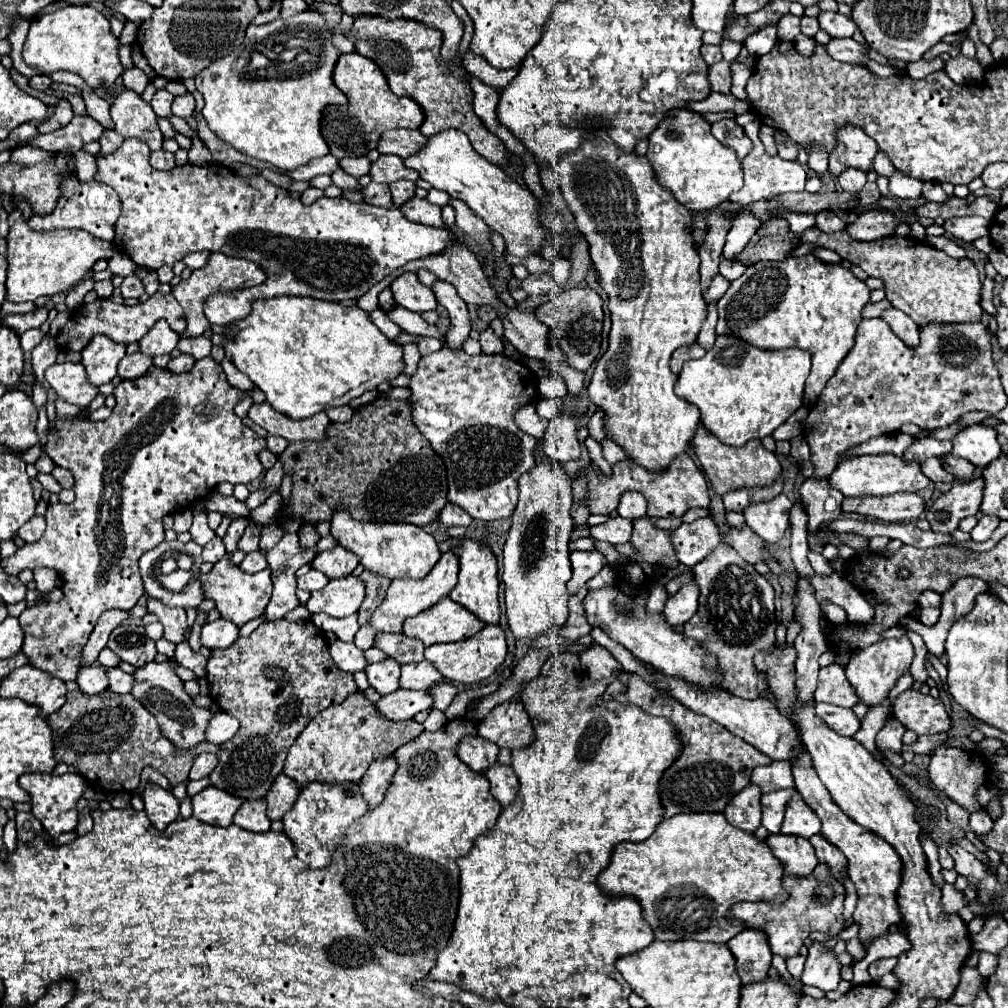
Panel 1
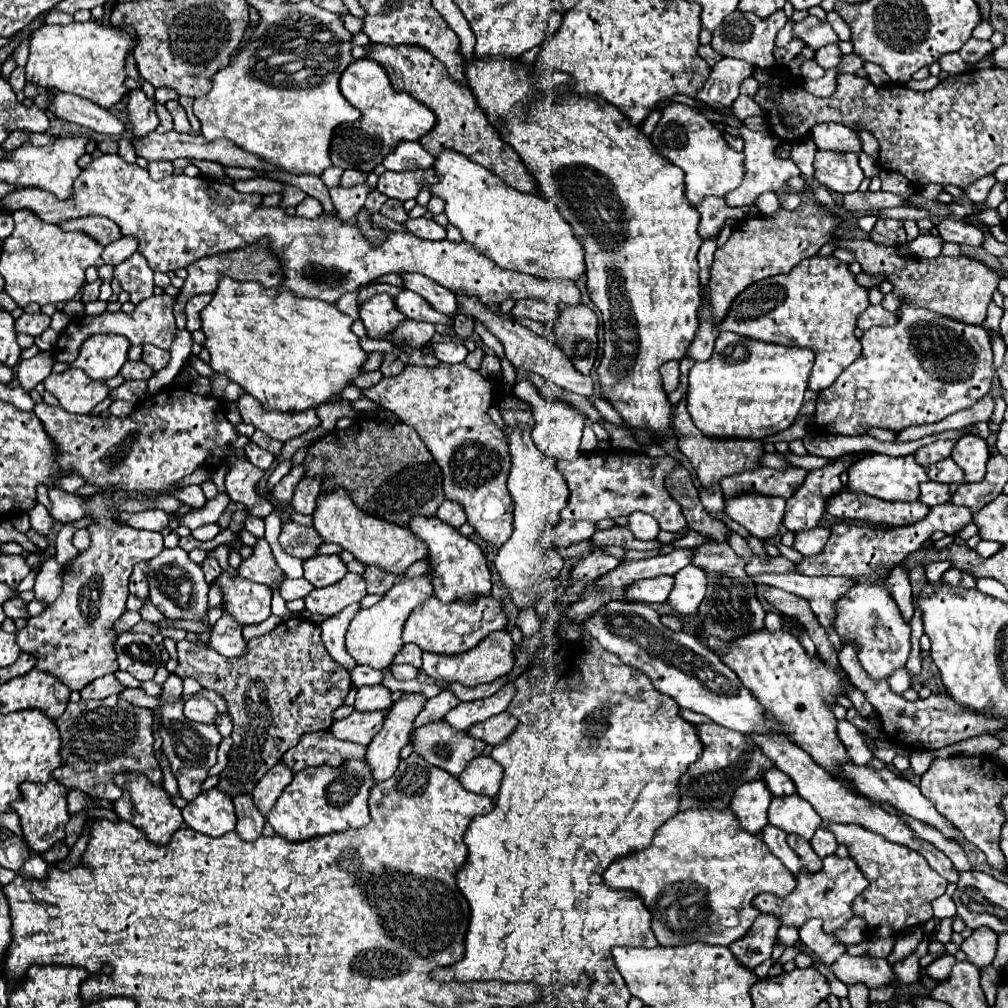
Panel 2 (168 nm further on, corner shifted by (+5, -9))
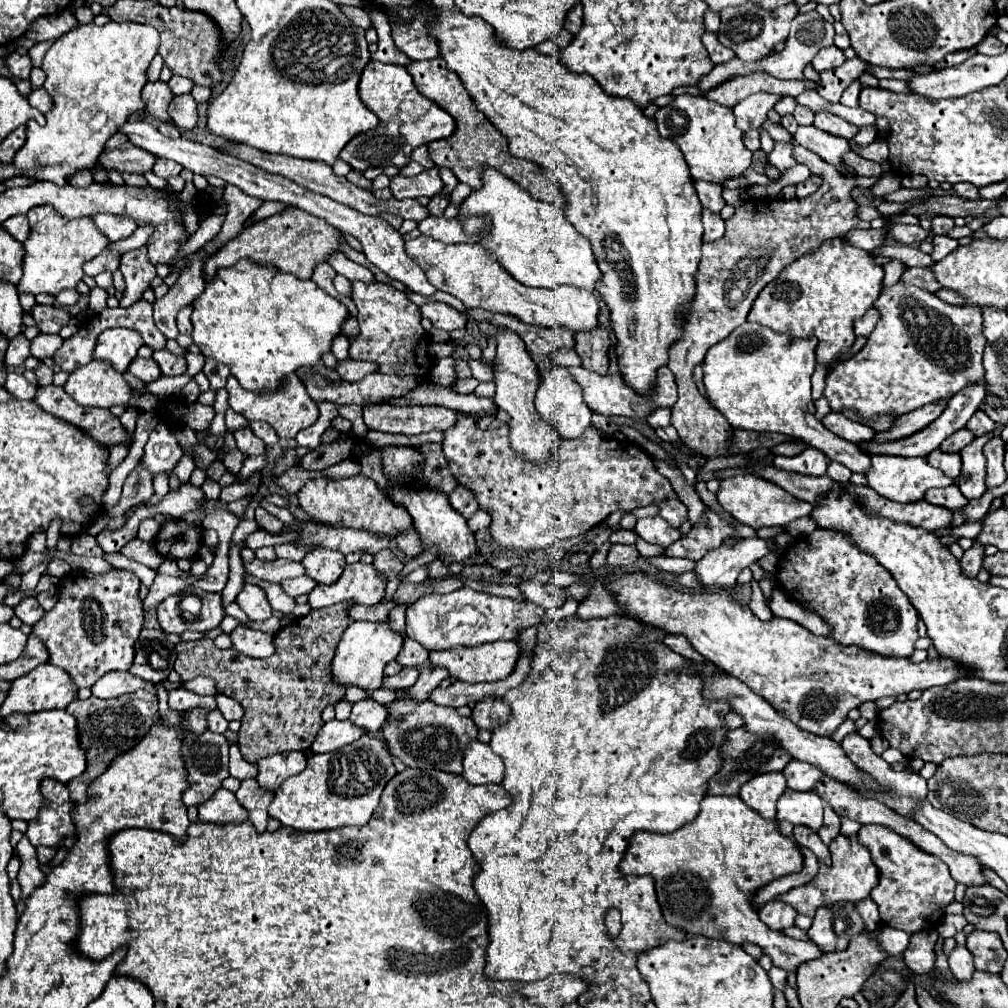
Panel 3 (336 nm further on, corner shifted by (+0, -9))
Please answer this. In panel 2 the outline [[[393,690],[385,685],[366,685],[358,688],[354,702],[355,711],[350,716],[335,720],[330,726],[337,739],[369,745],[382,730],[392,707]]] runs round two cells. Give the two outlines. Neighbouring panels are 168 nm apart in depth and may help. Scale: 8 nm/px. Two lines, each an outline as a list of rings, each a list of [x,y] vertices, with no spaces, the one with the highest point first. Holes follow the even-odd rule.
[[[382,684],[359,687],[353,707],[362,712],[391,708],[392,692]]]
[[[390,708],[377,711],[354,711],[350,716],[335,720],[330,726],[331,733],[337,739],[369,745],[373,737],[382,730]]]

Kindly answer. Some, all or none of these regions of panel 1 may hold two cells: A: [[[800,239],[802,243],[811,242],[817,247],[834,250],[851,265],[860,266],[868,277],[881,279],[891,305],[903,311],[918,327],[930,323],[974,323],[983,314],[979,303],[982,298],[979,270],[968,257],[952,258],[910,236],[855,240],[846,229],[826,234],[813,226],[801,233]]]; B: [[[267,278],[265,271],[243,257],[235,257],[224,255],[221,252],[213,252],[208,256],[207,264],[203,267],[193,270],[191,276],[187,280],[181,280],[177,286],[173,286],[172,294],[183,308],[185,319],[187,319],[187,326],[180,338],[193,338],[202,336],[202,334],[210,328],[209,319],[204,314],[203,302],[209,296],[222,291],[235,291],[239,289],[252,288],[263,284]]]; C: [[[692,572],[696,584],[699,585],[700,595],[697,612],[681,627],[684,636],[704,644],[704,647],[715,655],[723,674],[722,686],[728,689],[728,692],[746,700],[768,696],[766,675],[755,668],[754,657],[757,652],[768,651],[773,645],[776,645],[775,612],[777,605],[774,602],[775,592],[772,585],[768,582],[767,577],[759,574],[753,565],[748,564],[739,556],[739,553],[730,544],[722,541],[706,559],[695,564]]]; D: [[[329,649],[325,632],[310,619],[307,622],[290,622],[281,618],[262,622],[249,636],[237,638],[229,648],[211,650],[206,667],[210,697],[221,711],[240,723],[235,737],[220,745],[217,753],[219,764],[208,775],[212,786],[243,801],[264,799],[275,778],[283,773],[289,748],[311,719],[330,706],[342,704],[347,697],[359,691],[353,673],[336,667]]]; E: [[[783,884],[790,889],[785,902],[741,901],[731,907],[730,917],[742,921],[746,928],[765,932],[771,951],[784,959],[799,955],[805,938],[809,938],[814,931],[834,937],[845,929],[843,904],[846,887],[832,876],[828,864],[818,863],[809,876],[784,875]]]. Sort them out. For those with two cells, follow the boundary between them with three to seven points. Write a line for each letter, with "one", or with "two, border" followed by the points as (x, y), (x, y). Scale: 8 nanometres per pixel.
A: one
B: one
C: one
D: one
E: one

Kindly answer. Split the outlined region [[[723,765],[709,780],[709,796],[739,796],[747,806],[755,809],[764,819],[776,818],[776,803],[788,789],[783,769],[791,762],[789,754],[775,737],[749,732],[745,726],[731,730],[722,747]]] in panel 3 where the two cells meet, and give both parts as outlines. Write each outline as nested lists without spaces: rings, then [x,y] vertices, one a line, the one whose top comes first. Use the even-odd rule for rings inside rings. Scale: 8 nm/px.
[[[742,726],[735,729],[735,731],[728,732],[727,742],[724,742],[722,747],[722,758],[723,765],[721,769],[709,780],[709,796],[738,796],[743,782],[749,781],[751,777],[756,777],[758,774],[783,772],[793,756],[779,744],[775,737],[767,734],[751,733],[745,726]]]
[[[769,772],[743,782],[738,796],[761,817],[772,820],[776,818],[776,803],[787,789],[782,772]]]

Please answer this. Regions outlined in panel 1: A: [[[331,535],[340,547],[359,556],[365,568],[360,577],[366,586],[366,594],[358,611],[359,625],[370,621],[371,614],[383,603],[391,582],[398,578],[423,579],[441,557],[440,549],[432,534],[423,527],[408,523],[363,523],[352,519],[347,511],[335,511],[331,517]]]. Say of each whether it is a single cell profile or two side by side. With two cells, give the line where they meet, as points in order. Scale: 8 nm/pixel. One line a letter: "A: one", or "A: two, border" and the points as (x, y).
A: two, border (365, 570), (385, 575), (392, 580)

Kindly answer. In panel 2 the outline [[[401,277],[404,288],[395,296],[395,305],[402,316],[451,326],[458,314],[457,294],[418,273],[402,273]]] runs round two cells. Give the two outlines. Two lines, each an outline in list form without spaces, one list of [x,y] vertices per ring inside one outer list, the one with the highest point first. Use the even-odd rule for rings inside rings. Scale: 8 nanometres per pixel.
[[[402,273],[401,277],[405,289],[410,289],[424,297],[436,311],[447,317],[456,317],[458,314],[457,294],[450,291],[450,288],[439,285],[429,277],[418,273]]]
[[[403,288],[395,296],[395,305],[402,316],[414,321],[425,321],[430,324],[444,324],[447,326],[451,326],[453,323],[453,318],[436,311],[424,297],[410,289]]]

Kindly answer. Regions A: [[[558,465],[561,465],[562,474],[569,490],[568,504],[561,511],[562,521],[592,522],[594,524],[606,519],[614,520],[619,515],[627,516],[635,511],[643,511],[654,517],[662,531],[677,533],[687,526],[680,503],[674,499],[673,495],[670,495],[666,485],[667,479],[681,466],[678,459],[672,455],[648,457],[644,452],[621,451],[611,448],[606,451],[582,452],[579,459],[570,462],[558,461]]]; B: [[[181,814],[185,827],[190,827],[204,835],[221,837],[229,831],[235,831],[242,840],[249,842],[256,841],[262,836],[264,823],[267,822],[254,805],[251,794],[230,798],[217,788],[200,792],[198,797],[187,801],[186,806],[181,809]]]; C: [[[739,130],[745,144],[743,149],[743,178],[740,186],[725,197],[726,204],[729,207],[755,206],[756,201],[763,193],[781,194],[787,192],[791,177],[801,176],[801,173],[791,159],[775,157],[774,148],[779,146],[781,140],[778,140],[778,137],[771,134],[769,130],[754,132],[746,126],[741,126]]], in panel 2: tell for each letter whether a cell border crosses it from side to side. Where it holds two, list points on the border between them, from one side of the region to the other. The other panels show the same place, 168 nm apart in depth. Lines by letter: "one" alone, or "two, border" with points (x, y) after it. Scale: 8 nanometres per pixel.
A: one
B: two, border (233, 798), (232, 804), (236, 818), (235, 830)
C: one

